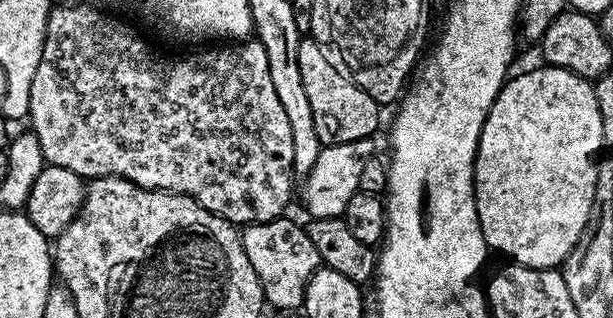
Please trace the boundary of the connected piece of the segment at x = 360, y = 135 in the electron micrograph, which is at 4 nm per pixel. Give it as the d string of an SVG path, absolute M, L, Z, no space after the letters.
M299 39L300 74L304 78L304 91L307 92L308 102L312 106L312 122L316 122L316 134L320 142L323 146L329 146L373 137L373 132L378 128L379 104L367 92L360 90L360 86L356 86L349 75L322 52L325 52L323 45L317 40Z

